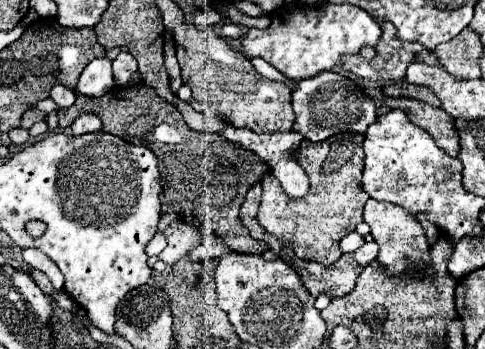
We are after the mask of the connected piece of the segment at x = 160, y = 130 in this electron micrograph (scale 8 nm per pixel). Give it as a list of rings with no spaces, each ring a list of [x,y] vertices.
[[[137,82],[127,88],[115,86],[99,98],[77,92],[75,104],[57,112],[59,126],[71,126],[71,122],[83,112],[97,114],[103,120],[103,132],[115,134],[131,144],[139,144],[155,152],[161,178],[165,182],[163,214],[165,208],[177,208],[181,220],[197,228],[205,244],[221,244],[241,254],[261,254],[269,250],[265,242],[253,240],[239,220],[239,208],[247,190],[267,172],[267,164],[263,164],[257,156],[251,156],[251,152],[239,152],[235,144],[227,144],[227,140],[219,134],[201,134],[191,130],[177,112],[175,104],[157,96],[155,88],[145,82]]]

